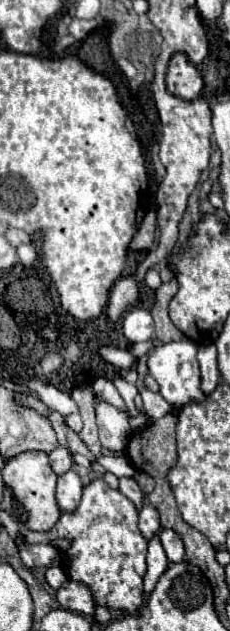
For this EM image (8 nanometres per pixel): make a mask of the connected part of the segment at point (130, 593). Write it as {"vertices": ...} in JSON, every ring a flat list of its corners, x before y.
{"vertices":[[96,479,88,487,84,487,82,501,80,501,78,509,74,513,64,513,60,517,60,521,54,525,52,531,46,531,46,533,26,531,24,535,30,543,50,543,50,541,60,539,60,537,70,539,72,545,68,549,68,557,72,557,72,563,68,565,68,575,74,581,86,583,94,591,94,599,96,599,98,605,112,607,112,609,122,609,122,611,128,611,128,613,134,613,134,611,140,609,142,597,144,597,142,577,146,573,148,541,142,537,142,533,138,529,138,511,134,509,134,505,130,505,130,499,122,497,120,491,110,489,104,483,104,479]]}

